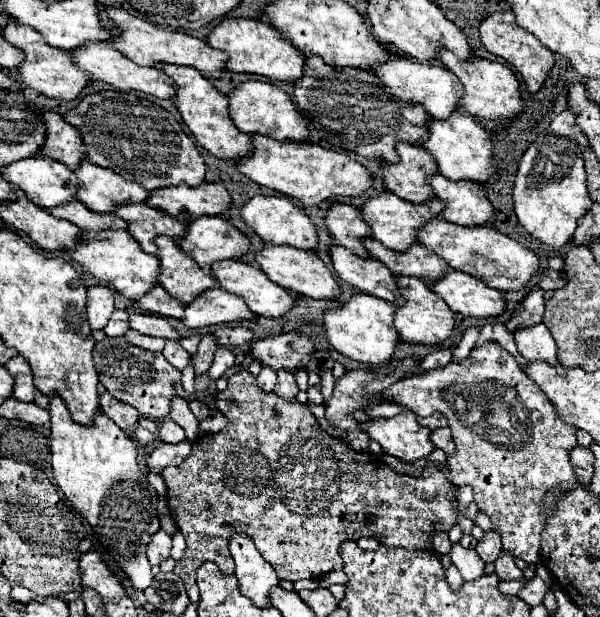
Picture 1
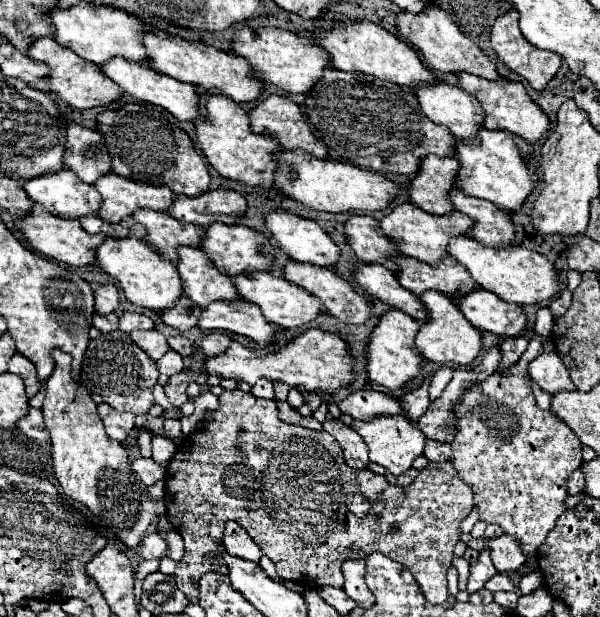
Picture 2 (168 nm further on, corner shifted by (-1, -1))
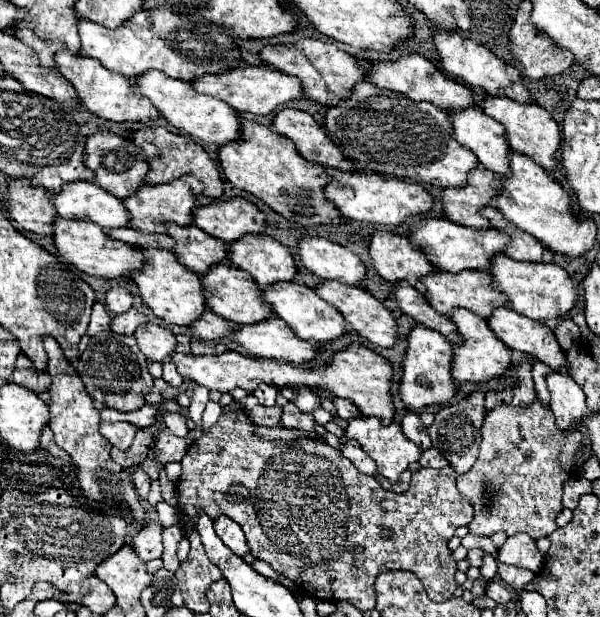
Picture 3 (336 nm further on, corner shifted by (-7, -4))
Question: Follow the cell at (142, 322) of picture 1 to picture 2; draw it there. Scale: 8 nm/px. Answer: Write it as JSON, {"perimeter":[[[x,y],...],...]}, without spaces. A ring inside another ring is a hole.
{"perimeter":[[[124,311],[120,315],[120,331],[130,333],[132,329],[154,329],[154,321],[142,313],[132,313],[132,311]]]}

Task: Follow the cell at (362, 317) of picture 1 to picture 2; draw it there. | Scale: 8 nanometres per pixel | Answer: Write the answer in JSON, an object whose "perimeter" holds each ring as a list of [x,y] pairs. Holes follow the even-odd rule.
{"perimeter":[[[388,309],[382,315],[380,323],[376,325],[370,337],[370,345],[368,345],[368,365],[366,367],[368,367],[368,375],[372,381],[388,387],[390,391],[396,391],[418,377],[422,363],[424,363],[422,353],[414,345],[414,337],[418,331],[420,331],[420,323],[414,317],[398,309]]]}

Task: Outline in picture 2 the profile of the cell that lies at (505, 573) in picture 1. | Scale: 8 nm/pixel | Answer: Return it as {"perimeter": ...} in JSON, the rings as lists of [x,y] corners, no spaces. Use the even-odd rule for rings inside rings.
{"perimeter":[[[496,573],[484,587],[488,591],[492,591],[492,593],[496,593],[496,591],[514,591],[516,589],[516,585],[506,575],[502,575],[502,573]]]}

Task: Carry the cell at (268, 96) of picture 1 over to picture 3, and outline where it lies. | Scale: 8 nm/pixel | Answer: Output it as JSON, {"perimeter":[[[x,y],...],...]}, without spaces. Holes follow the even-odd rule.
{"perimeter":[[[284,108],[274,116],[272,128],[290,138],[306,160],[338,170],[354,170],[310,114],[296,108]]]}

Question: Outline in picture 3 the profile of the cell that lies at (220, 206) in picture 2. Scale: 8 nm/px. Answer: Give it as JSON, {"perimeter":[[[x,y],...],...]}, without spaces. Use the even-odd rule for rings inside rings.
{"perimeter":[[[230,198],[194,208],[194,224],[218,240],[232,242],[244,234],[262,234],[266,222],[264,214],[246,198]]]}

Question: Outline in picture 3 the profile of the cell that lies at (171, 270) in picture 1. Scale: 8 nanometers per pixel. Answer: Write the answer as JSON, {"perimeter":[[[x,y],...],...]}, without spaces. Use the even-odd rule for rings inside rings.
{"perimeter":[[[224,262],[214,264],[208,268],[208,272],[202,276],[202,294],[206,298],[206,306],[208,310],[212,310],[214,314],[236,322],[236,324],[254,324],[260,322],[264,318],[272,316],[272,310],[268,304],[262,302],[260,298],[260,288],[256,286],[256,282],[250,278],[248,272],[236,270],[234,266],[228,266]]]}

